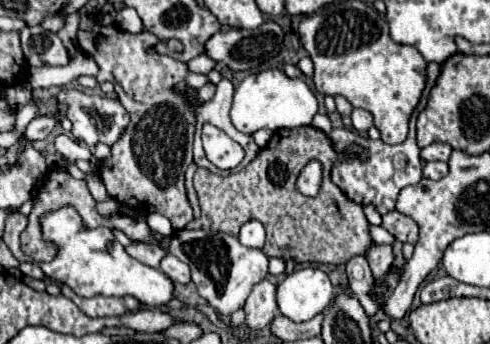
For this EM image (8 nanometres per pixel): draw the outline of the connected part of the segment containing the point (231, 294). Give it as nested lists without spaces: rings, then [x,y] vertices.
[[[193,230],[193,238],[171,240],[169,252],[191,268],[197,292],[219,312],[233,314],[243,308],[251,288],[269,274],[269,256],[259,248],[245,248],[235,236],[213,230]]]

